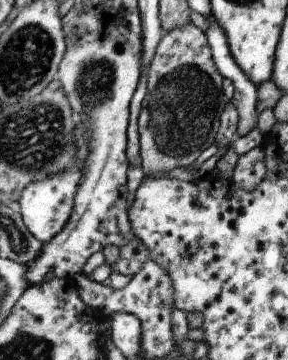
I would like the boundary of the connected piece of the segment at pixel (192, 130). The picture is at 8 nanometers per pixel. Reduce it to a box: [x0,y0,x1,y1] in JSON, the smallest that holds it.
[139,23,227,173]

